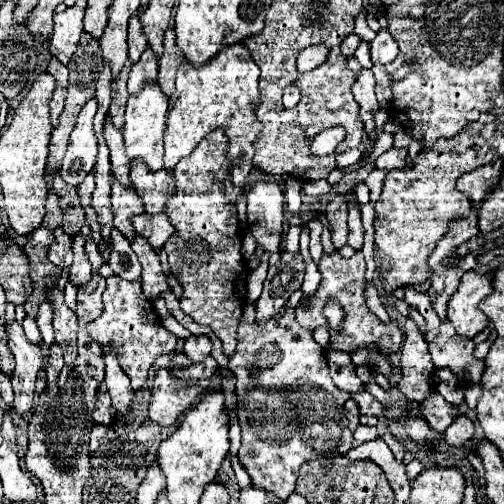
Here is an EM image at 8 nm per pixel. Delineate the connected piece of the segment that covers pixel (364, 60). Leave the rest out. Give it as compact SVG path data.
M361 42L354 53L354 57L358 60L360 65L364 68L371 69L373 63L370 59L369 54L369 44L366 42Z

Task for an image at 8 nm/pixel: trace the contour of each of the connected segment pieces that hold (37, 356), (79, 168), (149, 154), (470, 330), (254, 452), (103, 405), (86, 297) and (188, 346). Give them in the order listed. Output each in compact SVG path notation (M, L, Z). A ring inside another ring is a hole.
M16 321L8 327L8 347L16 359L16 369L12 373L12 387L14 387L14 411L24 417L34 399L34 385L36 385L36 375L44 365L44 353L38 345L32 345L24 331L22 325Z
M90 99L78 113L74 131L70 133L64 165L60 169L60 177L74 187L84 181L84 177L92 171L96 161L96 137L92 131L94 113L96 113L96 101Z
M156 83L146 85L138 95L132 95L126 105L126 123L124 123L124 147L130 159L142 159L150 171L162 169L162 135L166 127L166 113L168 113L168 97L160 91Z
M466 271L460 279L460 287L448 301L448 319L464 337L474 337L488 325L488 317L480 311L478 303L492 293L492 275L494 271Z
M280 309L280 317L276 317L276 321L268 321L268 325L240 323L236 339L238 347L228 367L236 375L238 421L242 427L238 459L256 489L266 489L286 501L286 497L294 491L302 463L328 455L346 455L352 447L352 431L344 417L344 403L350 399L350 393L340 391L332 383L324 349L314 341L312 331L296 323L294 311L290 309Z
M102 393L96 401L94 409L94 421L100 425L110 425L112 423L112 407L110 407L110 397L108 393Z
M94 277L84 289L78 289L78 321L94 321L102 313L102 293L106 289L106 279Z
M200 335L200 337L188 337L186 341L184 341L184 353L194 361L194 363L200 363L200 361L204 361L208 355L210 355L210 351L212 351L212 341L210 341L210 337L206 337L206 335Z

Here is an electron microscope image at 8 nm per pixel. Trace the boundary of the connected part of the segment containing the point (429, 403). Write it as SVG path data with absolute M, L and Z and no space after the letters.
M432 389L428 397L420 403L420 415L432 429L446 431L448 425L458 417L458 411L436 389Z

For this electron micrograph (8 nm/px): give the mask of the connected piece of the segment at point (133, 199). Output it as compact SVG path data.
M118 181L112 183L112 211L114 211L114 227L126 235L126 239L134 239L136 231L132 227L132 217L142 215L144 207L136 191L124 189Z

